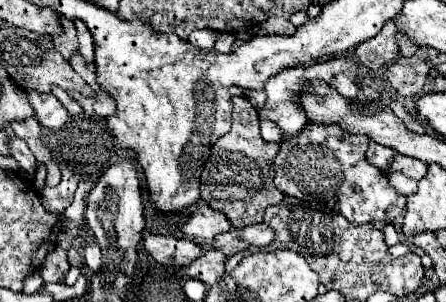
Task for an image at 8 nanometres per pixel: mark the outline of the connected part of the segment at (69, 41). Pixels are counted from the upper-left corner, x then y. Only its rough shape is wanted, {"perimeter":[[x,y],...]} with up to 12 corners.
{"perimeter":[[61,16],[61,34],[51,36],[55,48],[69,60],[77,50],[75,24]]}

